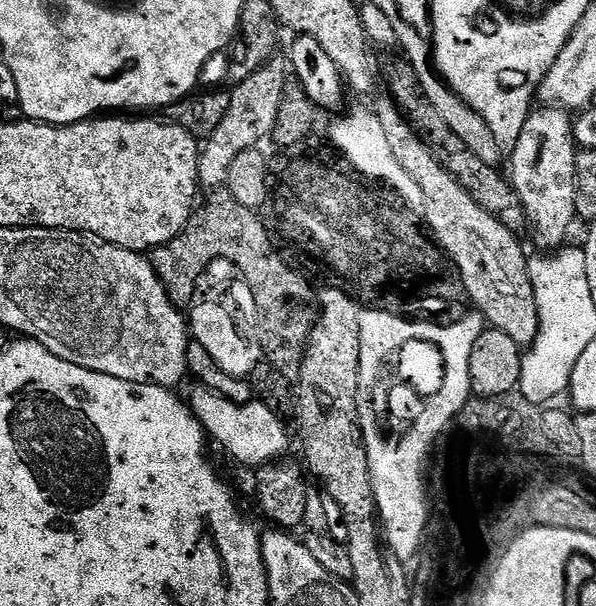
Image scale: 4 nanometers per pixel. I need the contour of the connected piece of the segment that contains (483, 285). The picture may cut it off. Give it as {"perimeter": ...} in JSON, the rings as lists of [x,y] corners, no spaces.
{"perimeter":[[[383,95],[372,112],[378,117],[380,127],[384,127],[384,139],[388,139],[388,147],[392,147],[392,155],[396,155],[396,163],[404,167],[404,171],[412,175],[416,187],[424,195],[425,207],[428,211],[427,222],[438,238],[447,257],[458,268],[462,277],[462,287],[467,298],[474,300],[477,312],[484,318],[485,324],[492,329],[504,331],[516,344],[529,347],[537,337],[540,321],[537,315],[536,295],[529,279],[528,253],[522,250],[519,234],[514,233],[500,219],[496,219],[432,155],[429,147],[418,138],[416,131],[406,118],[393,97]]]}

